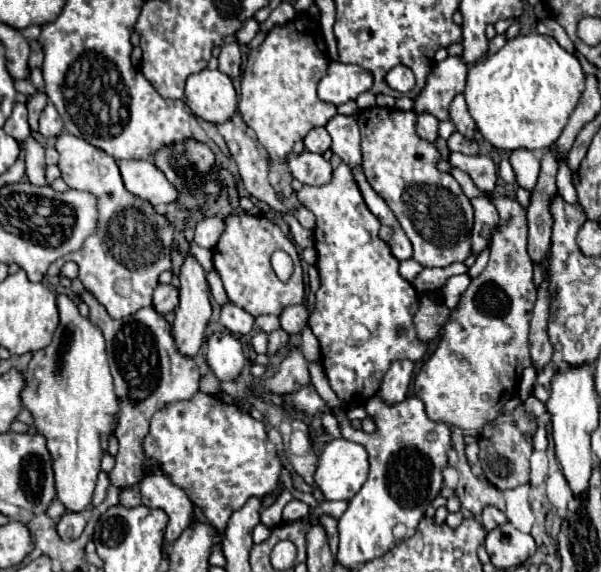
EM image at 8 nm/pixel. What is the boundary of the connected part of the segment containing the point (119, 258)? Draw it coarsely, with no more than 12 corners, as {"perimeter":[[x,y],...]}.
{"perimeter":[[68,132],[62,180],[98,196],[98,232],[48,268],[114,320],[152,304],[174,228],[130,196],[118,164]]}

